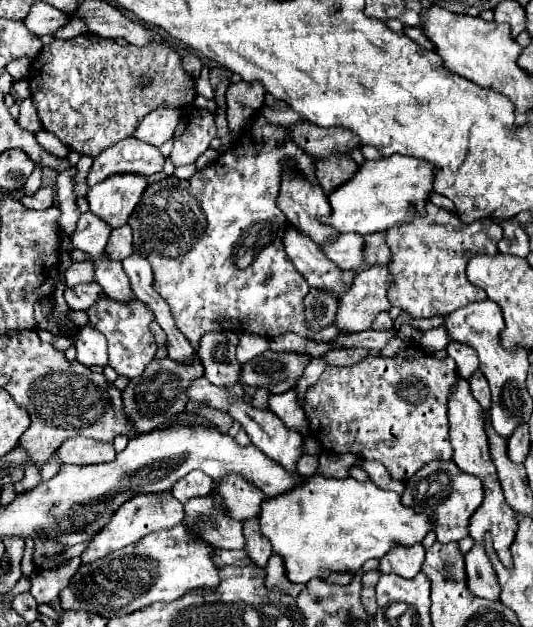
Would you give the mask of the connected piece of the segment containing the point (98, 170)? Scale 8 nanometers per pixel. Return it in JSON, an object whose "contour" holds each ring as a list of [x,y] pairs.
{"contour":[[[129,137],[125,141],[119,141],[117,145],[111,145],[109,149],[105,149],[105,153],[93,159],[85,185],[93,187],[107,177],[121,173],[137,173],[149,177],[163,171],[163,161],[165,159],[157,147]]]}

